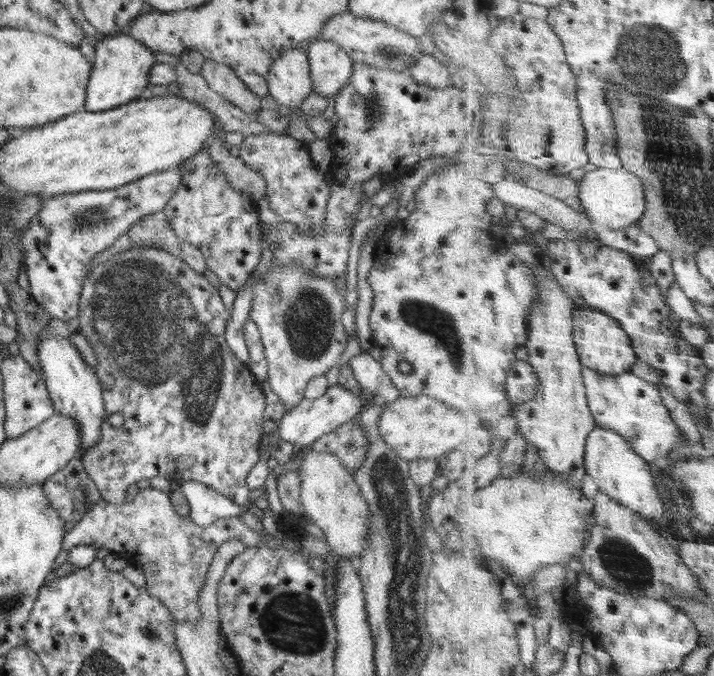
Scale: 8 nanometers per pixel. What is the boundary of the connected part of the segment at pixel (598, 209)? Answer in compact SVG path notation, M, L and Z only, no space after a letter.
M626 167L620 169L600 169L590 171L580 184L580 198L587 214L596 225L608 229L620 230L626 226L638 224L648 210L645 182L634 171Z

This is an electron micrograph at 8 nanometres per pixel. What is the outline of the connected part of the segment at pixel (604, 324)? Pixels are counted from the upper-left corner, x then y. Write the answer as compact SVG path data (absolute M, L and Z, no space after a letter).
M577 307L574 329L577 347L584 366L609 375L632 373L632 366L639 359L633 339L611 314L594 307Z

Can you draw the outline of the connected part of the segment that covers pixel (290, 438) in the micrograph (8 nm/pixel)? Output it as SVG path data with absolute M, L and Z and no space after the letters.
M331 385L321 398L304 398L297 406L286 410L279 424L279 439L286 440L294 446L309 448L321 435L330 434L338 426L354 420L358 413L365 408L365 401L353 391L339 385Z

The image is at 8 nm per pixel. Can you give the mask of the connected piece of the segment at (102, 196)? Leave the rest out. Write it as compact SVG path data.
M174 167L162 172L146 174L112 190L86 190L77 193L57 194L48 197L42 202L42 210L34 218L30 218L30 224L22 232L22 246L25 255L22 254L22 263L26 263L28 281L30 282L29 294L38 302L46 313L54 315L54 319L61 321L72 321L79 316L79 298L83 290L83 283L88 274L86 266L93 262L98 254L114 245L123 234L132 228L146 215L162 211L168 204L170 197L182 182L182 167Z

